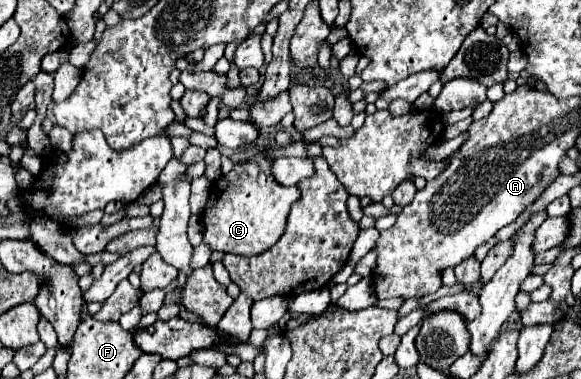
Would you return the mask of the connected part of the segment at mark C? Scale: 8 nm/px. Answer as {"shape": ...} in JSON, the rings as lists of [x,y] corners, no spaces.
{"shape":[[[256,156],[252,162],[246,164],[236,164],[230,174],[224,174],[220,180],[216,180],[210,186],[210,198],[202,214],[202,224],[204,224],[204,242],[210,246],[210,250],[220,250],[220,252],[232,252],[240,256],[254,256],[266,252],[280,236],[282,230],[286,228],[286,218],[290,212],[290,206],[298,200],[298,188],[290,186],[278,186],[270,174],[270,162],[266,156]]]}

